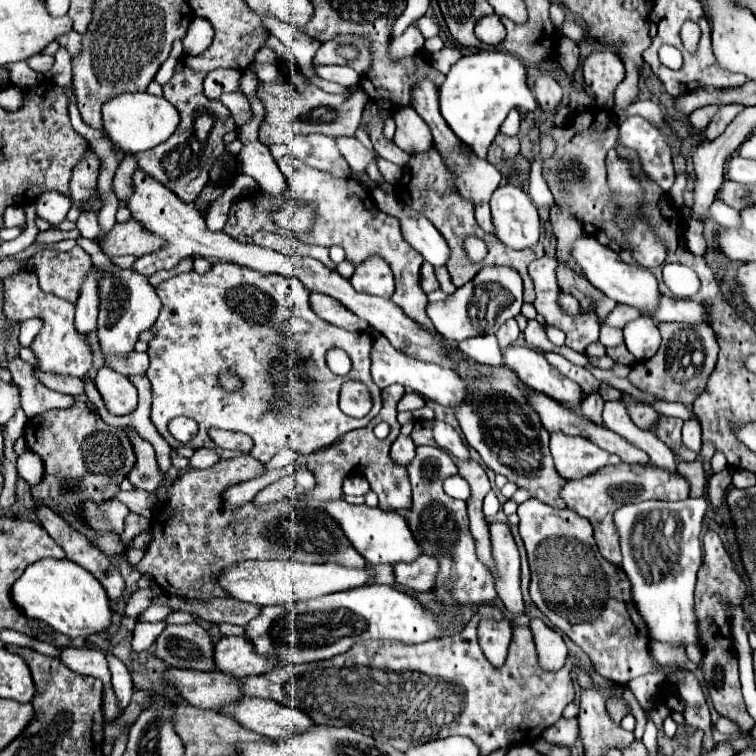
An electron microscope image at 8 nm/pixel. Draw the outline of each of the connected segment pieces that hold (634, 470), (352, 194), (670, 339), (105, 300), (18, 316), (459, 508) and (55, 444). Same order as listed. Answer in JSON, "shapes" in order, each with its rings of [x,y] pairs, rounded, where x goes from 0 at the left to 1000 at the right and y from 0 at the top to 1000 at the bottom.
{"shapes":[[[[817,614],[817,616],[799,616],[788,622],[788,627],[767,635],[749,635],[741,659],[749,664],[749,669],[767,680],[770,685],[778,685],[778,690],[786,698],[786,712],[791,720],[794,733],[820,749],[823,733],[817,720],[817,706],[810,690],[812,675],[817,675],[825,667],[841,667],[849,661],[905,661],[910,659],[910,638],[905,630],[889,630],[884,622],[870,616],[847,616],[847,614]]],[[[384,204],[376,206],[373,230],[381,246],[381,257],[376,262],[402,265],[407,270],[415,270],[418,275],[413,304],[394,310],[392,315],[407,323],[421,323],[421,325],[447,323],[458,331],[458,344],[466,347],[468,352],[476,352],[476,347],[484,347],[484,341],[489,341],[492,336],[508,341],[508,347],[513,347],[513,352],[519,354],[521,370],[524,370],[524,386],[519,389],[519,399],[526,407],[532,407],[532,413],[548,426],[553,426],[558,434],[569,437],[574,444],[582,444],[574,437],[569,421],[563,418],[566,394],[561,384],[556,381],[558,341],[556,336],[550,336],[550,331],[545,331],[545,325],[534,320],[526,291],[500,278],[500,272],[492,267],[487,249],[476,246],[466,235],[447,235],[437,229],[411,222]]],[[[878,426],[870,429],[870,437],[876,442],[873,463],[860,476],[839,481],[836,492],[831,495],[831,503],[841,513],[868,521],[881,532],[902,532],[907,537],[915,537],[915,532],[934,513],[934,503],[944,489],[950,471],[947,444],[934,429],[910,431],[905,426]]],[[[101,315],[101,320],[122,339],[122,349],[127,357],[140,357],[138,368],[132,368],[132,413],[130,413],[130,450],[140,468],[169,468],[177,463],[183,442],[196,437],[214,407],[214,399],[206,389],[206,381],[190,368],[180,362],[175,354],[153,352],[143,339],[135,336],[132,325],[124,317]]],[[[32,357],[29,362],[5,370],[5,415],[13,429],[26,429],[45,418],[58,423],[58,434],[40,458],[50,476],[45,489],[79,497],[114,497],[114,492],[122,487],[119,458],[98,434],[98,405],[82,394],[74,394],[71,389],[53,384],[50,368],[42,357]]],[[[577,590],[550,593],[550,606],[540,616],[548,669],[542,677],[529,677],[529,680],[540,688],[540,696],[553,722],[558,725],[558,733],[571,733],[582,743],[582,759],[577,759],[577,775],[571,778],[577,794],[590,799],[606,796],[611,802],[653,796],[656,780],[653,780],[651,759],[630,733],[630,717],[619,696],[616,664],[601,661],[590,656],[590,651],[585,648],[585,635],[598,627],[603,627],[603,616],[585,593]]],[[[98,532],[87,542],[63,542],[53,550],[45,550],[45,556],[40,553],[34,558],[32,579],[37,593],[56,603],[61,619],[56,638],[50,643],[42,643],[45,661],[50,667],[66,669],[79,683],[85,683],[95,698],[114,706],[132,728],[143,733],[164,730],[164,722],[153,706],[132,709],[124,701],[116,701],[103,685],[101,667],[106,669],[108,661],[146,661],[159,648],[159,638],[180,611],[167,571],[135,558],[127,545],[122,545],[111,532]]]]}

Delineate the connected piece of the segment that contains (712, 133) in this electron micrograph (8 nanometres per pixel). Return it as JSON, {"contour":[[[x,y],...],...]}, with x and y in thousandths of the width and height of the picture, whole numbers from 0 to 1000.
{"contour":[[[960,138],[960,140],[952,140],[950,148],[947,148],[947,153],[942,156],[942,161],[939,161],[937,169],[934,169],[934,183],[937,183],[937,185],[950,183],[950,180],[960,172],[960,167],[963,167],[981,146],[984,146],[984,140],[979,140],[979,138]]]}

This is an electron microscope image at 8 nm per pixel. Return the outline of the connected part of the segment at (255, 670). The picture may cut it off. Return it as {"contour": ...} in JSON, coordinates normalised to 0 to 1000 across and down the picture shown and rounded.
{"contour":[[[299,841],[283,854],[283,878],[296,892],[323,897],[360,886],[365,873],[341,868],[323,841]]]}

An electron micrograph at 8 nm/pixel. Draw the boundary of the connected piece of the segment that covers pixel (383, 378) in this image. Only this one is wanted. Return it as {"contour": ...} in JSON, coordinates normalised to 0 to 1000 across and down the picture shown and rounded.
{"contour":[[[508,444],[495,450],[495,455],[492,455],[492,500],[500,513],[511,513],[516,508],[532,508],[534,513],[548,516],[566,529],[574,529],[574,532],[579,532],[585,537],[595,537],[595,540],[608,534],[614,529],[614,519],[616,519],[616,511],[608,500],[603,500],[603,492],[598,492],[595,487],[587,487],[587,484],[577,484],[571,479],[550,476],[529,463],[524,463]]]}

